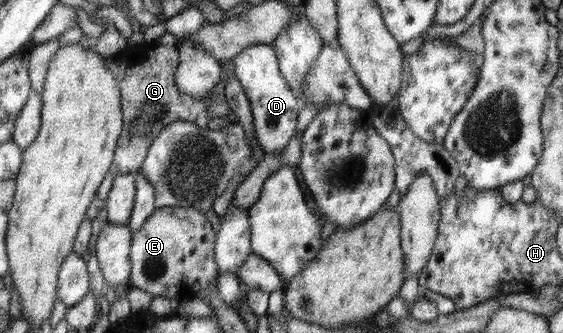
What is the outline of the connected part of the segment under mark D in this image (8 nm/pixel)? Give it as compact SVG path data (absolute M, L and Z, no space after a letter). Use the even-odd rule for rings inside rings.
M273 44L250 45L233 59L235 77L248 97L253 118L253 135L264 152L284 150L292 135L297 132L297 118L305 101L300 100L281 73L277 52Z

